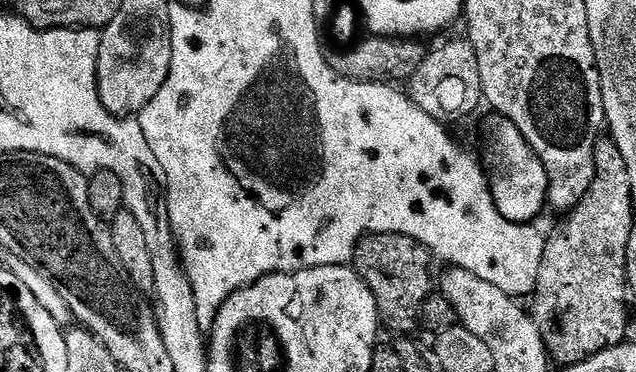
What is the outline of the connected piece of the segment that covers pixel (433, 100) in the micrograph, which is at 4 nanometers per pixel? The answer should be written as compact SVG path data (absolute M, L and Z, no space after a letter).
M466 39L447 41L440 49L431 49L427 58L417 67L409 82L409 96L433 119L441 123L459 121L467 117L483 101L481 71L477 71L477 55Z

